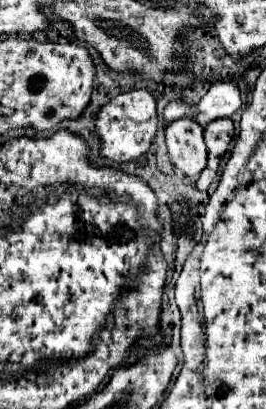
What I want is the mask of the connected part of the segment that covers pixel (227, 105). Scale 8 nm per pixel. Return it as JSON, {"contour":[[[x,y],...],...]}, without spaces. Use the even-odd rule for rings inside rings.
{"contour":[[[234,81],[214,83],[210,91],[196,105],[198,117],[194,117],[194,121],[198,121],[204,127],[214,119],[230,117],[240,105],[242,105],[242,99],[240,99],[238,85]]]}

